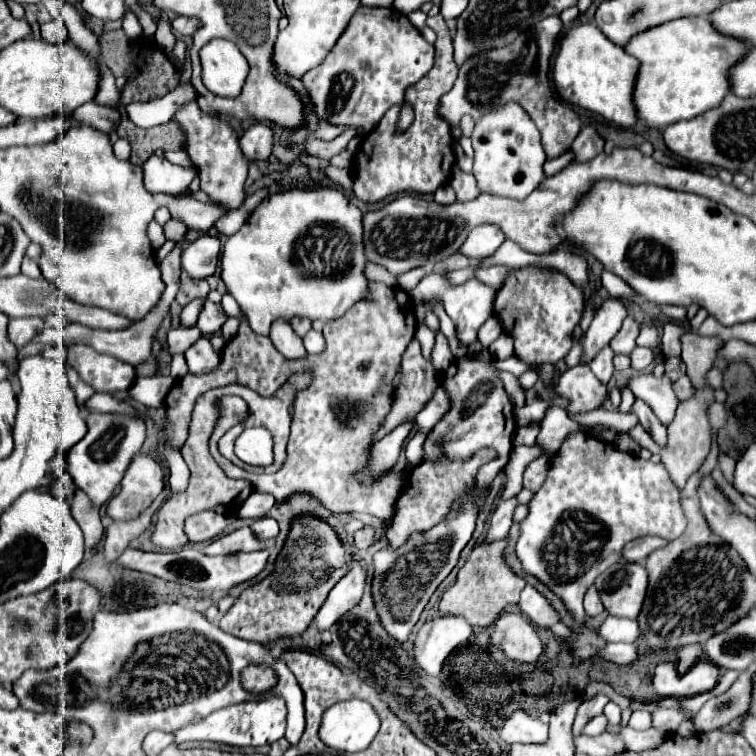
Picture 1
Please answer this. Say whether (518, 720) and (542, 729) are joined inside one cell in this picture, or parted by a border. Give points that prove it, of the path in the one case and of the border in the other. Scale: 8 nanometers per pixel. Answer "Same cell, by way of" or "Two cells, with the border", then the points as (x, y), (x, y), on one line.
Same cell, by way of (530, 726)

